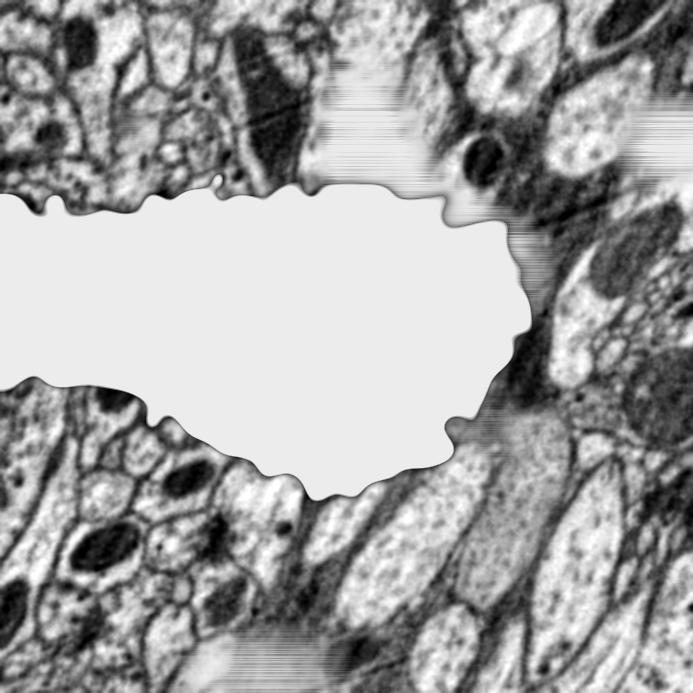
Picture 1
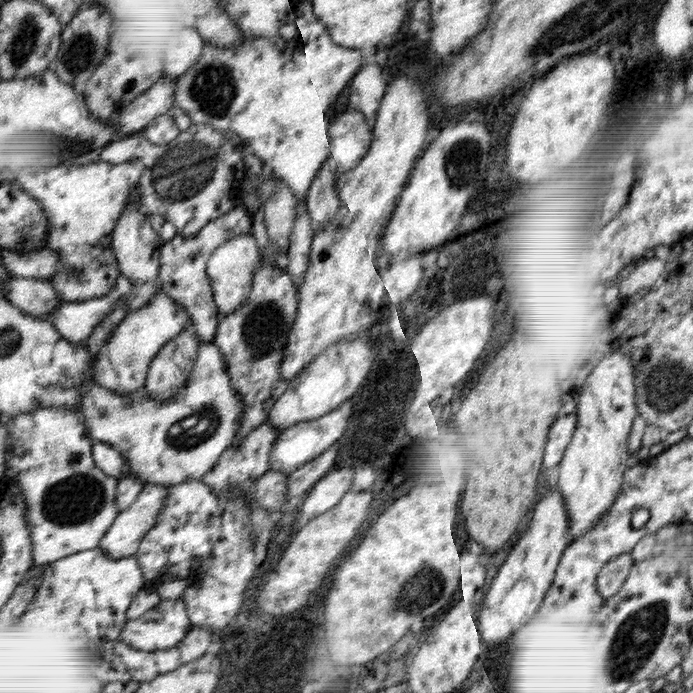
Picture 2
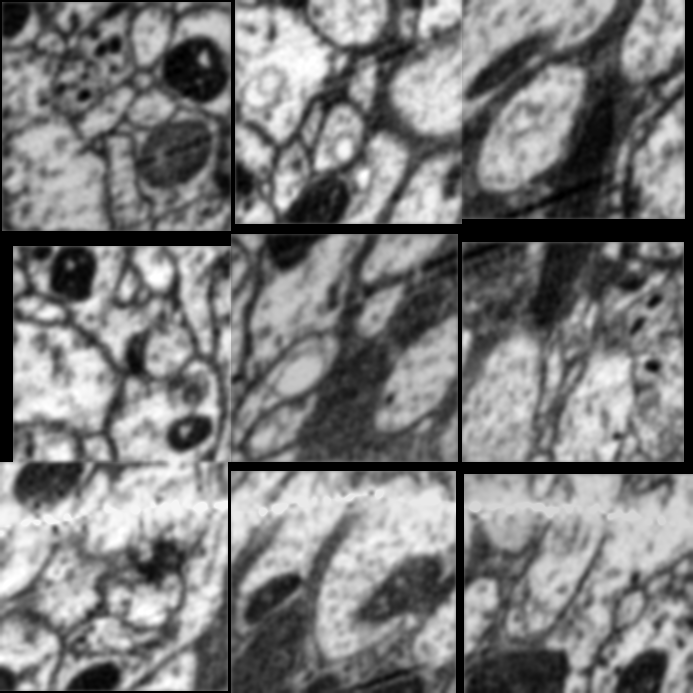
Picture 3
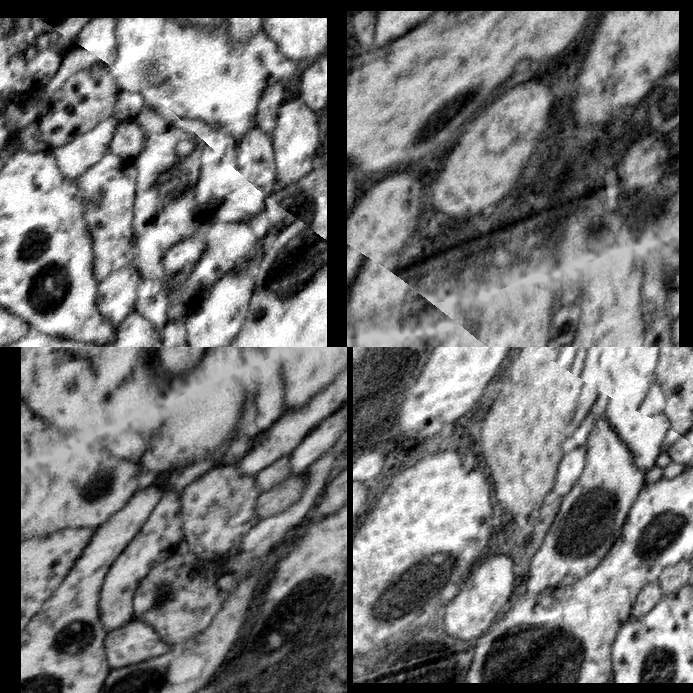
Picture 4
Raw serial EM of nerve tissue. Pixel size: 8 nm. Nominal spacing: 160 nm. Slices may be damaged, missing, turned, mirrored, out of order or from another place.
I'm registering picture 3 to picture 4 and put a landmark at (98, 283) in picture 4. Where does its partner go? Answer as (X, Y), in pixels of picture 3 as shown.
(116, 266)

